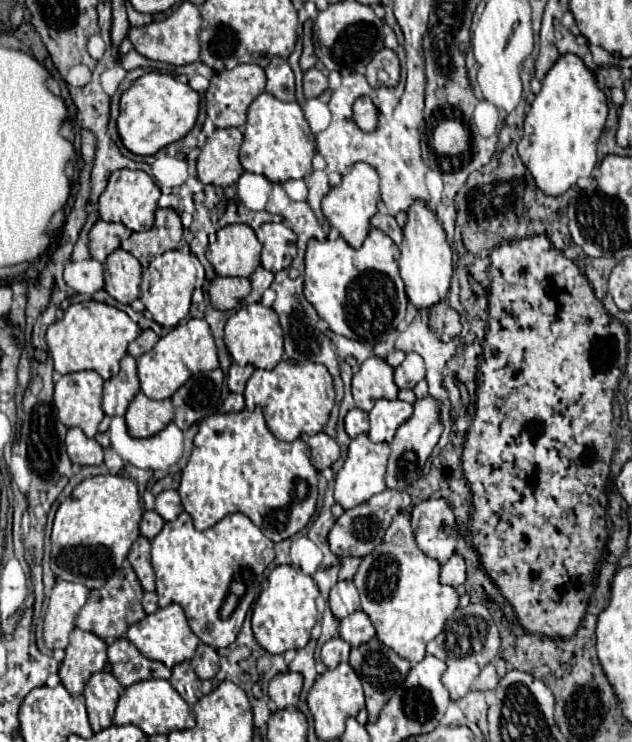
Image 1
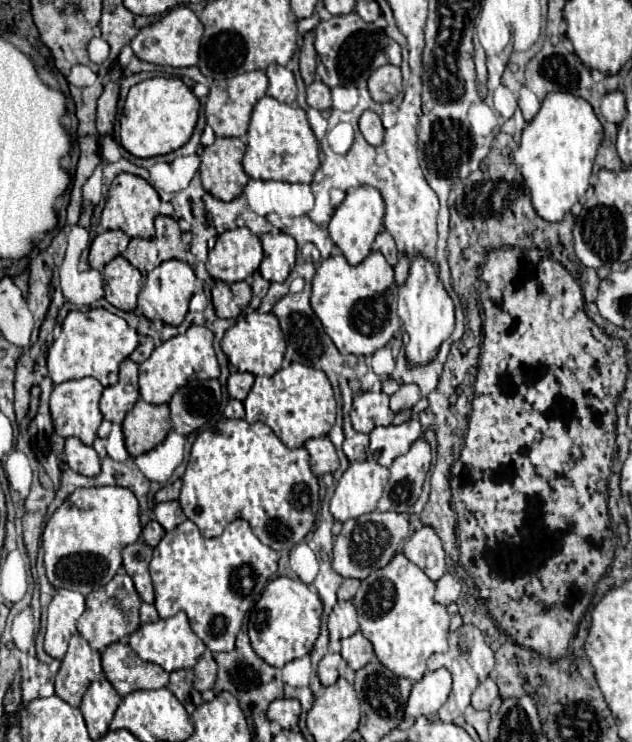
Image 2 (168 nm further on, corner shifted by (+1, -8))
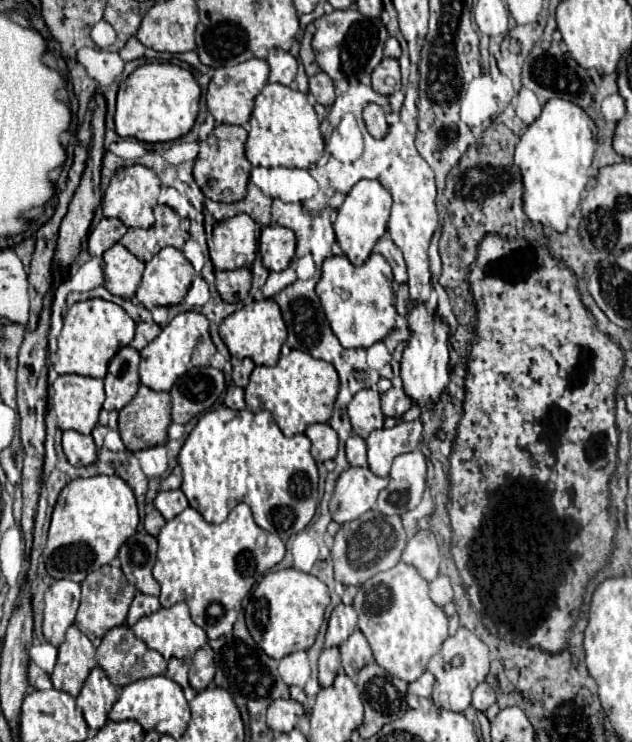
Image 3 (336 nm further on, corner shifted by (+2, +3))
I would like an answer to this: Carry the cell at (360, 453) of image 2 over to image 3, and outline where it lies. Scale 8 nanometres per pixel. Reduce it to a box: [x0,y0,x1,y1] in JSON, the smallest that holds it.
[346,435,368,467]

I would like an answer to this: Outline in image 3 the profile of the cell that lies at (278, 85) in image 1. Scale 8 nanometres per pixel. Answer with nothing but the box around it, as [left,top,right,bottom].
[266,49,296,85]

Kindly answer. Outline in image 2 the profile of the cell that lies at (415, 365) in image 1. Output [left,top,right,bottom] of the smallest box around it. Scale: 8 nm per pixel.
[391,384,421,412]

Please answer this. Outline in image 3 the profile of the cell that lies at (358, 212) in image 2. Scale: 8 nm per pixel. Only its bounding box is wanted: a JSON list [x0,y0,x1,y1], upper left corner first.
[334,179,392,267]

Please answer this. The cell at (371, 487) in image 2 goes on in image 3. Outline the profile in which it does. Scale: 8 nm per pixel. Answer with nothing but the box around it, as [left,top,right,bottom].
[330,467,388,523]

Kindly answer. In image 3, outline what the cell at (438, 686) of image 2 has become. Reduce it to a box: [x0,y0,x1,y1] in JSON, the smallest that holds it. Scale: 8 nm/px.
[406,673,432,709]

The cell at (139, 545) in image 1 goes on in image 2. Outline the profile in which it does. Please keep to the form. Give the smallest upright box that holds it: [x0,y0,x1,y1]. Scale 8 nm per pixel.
[123,542,153,602]

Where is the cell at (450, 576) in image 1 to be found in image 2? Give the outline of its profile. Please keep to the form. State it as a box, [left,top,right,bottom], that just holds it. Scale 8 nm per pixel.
[435,574,461,606]

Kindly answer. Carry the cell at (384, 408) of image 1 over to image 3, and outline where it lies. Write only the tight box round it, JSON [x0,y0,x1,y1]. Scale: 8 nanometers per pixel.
[366,421,422,477]

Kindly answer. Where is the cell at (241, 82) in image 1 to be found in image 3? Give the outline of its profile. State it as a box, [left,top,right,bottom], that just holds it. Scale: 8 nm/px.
[206,59,268,125]

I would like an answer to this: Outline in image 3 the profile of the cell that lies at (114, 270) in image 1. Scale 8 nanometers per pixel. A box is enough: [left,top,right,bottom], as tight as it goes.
[104,243,144,299]

